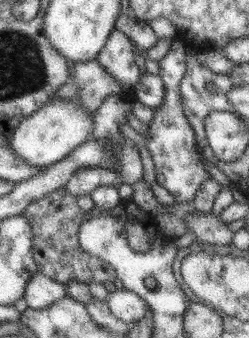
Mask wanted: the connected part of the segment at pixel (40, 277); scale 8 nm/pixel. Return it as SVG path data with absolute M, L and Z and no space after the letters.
M38 271L29 281L24 299L29 308L47 308L66 297L66 289L66 285L54 281Z

